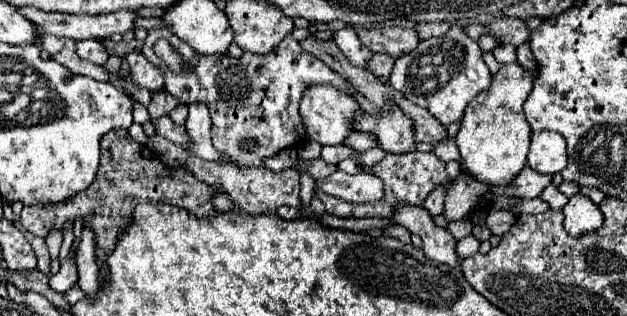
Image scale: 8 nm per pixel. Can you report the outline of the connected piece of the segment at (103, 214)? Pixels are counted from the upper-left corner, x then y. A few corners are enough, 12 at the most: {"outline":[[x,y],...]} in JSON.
{"outline":[[128,134],[102,138],[90,188],[62,206],[26,206],[46,238],[84,218],[96,258],[114,250],[140,203],[216,214],[206,186]]}

